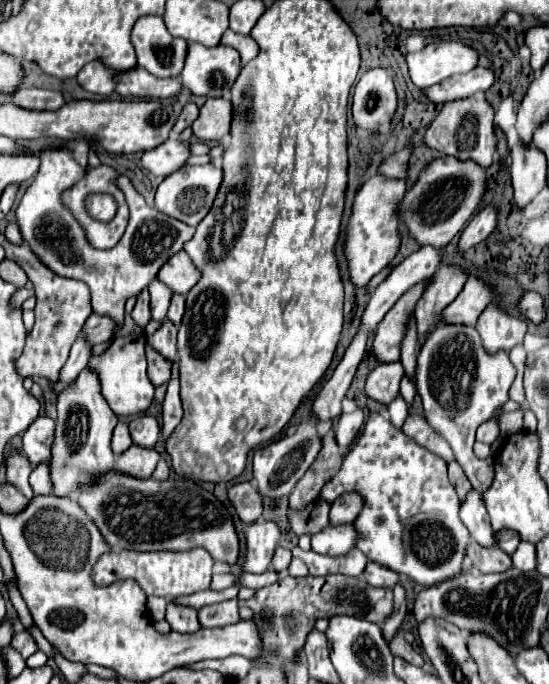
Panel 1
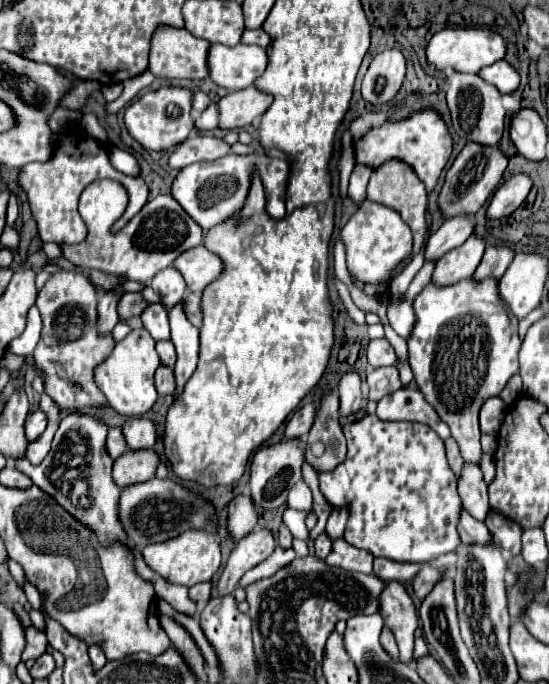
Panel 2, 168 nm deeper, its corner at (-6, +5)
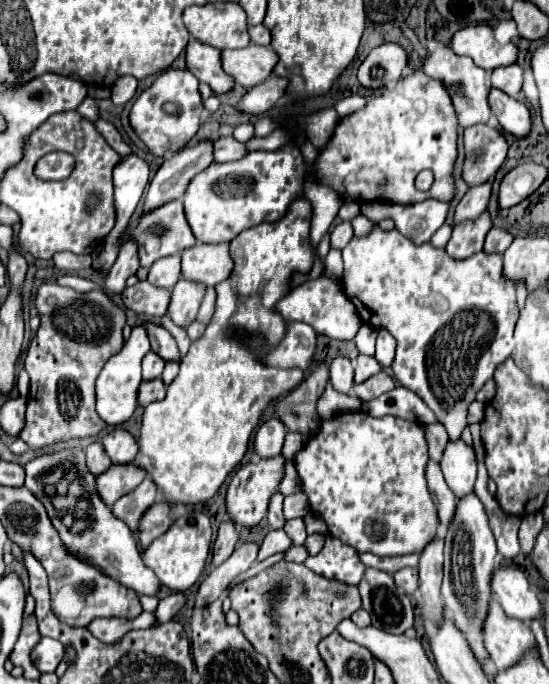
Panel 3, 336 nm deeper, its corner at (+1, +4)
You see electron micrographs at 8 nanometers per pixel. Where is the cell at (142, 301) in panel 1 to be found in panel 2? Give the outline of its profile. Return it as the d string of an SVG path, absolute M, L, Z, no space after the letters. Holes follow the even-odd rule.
M151 303L151 307L147 307L143 313L141 313L141 321L143 321L143 327L151 333L151 337L155 341L167 341L171 335L169 335L169 321L167 321L167 311L157 305L157 303Z

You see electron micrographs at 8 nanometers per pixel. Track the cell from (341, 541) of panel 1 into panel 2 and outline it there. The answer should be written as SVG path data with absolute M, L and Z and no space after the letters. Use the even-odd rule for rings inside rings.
M321 533L321 535L315 539L315 555L317 555L319 559L325 559L325 557L329 555L329 551L331 551L331 539L329 539L325 533Z

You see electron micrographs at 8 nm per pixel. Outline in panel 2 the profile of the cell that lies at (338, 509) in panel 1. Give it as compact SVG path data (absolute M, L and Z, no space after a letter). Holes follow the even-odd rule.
M333 509L329 519L327 519L327 527L325 527L327 537L331 537L333 541L339 539L343 535L343 531L345 531L345 523L347 523L347 511Z

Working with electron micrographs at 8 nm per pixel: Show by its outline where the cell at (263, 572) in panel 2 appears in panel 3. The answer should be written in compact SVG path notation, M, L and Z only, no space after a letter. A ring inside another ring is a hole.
M270 530L270 532L266 534L262 546L260 546L258 562L266 560L268 556L272 556L272 554L276 554L276 552L284 552L284 550L288 550L290 546L292 546L292 542L290 542L290 538L286 536L284 530Z

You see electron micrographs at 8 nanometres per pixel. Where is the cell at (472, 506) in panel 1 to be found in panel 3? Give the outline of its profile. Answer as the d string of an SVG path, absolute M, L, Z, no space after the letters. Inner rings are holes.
M462 440L448 442L440 468L444 472L448 488L454 492L458 500L474 492L476 456L474 456L474 450L466 446Z

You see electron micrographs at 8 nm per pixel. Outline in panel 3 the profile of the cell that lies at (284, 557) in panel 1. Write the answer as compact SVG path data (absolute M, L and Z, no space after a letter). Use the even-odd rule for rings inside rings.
M276 492L276 496L272 496L272 504L268 508L268 520L270 520L270 528L274 530L280 530L286 520L284 520L284 514L282 514L282 500L284 496L280 492Z

